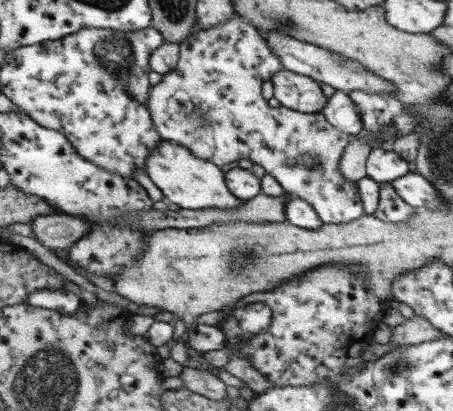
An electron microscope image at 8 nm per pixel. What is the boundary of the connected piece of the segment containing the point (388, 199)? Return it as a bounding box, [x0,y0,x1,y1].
[372,182,417,224]

